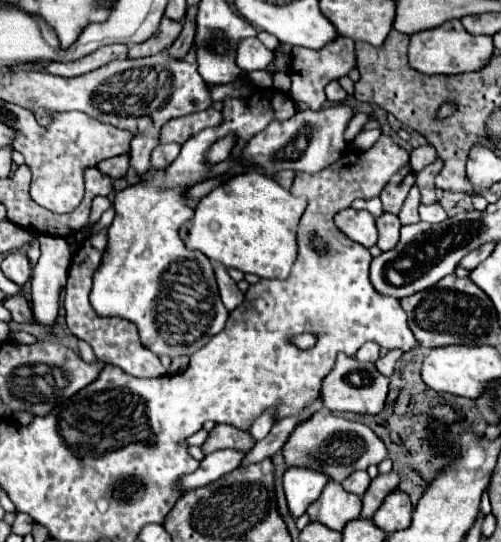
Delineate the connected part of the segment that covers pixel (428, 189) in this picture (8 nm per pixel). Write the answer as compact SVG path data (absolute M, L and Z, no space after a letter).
M436 157L434 163L426 165L420 173L416 173L416 185L420 187L422 203L426 203L426 205L428 205L428 203L436 203L436 197L434 197L434 189L436 189L434 179L436 179L436 175L442 171L442 167L444 167L444 161L442 161L440 157Z

